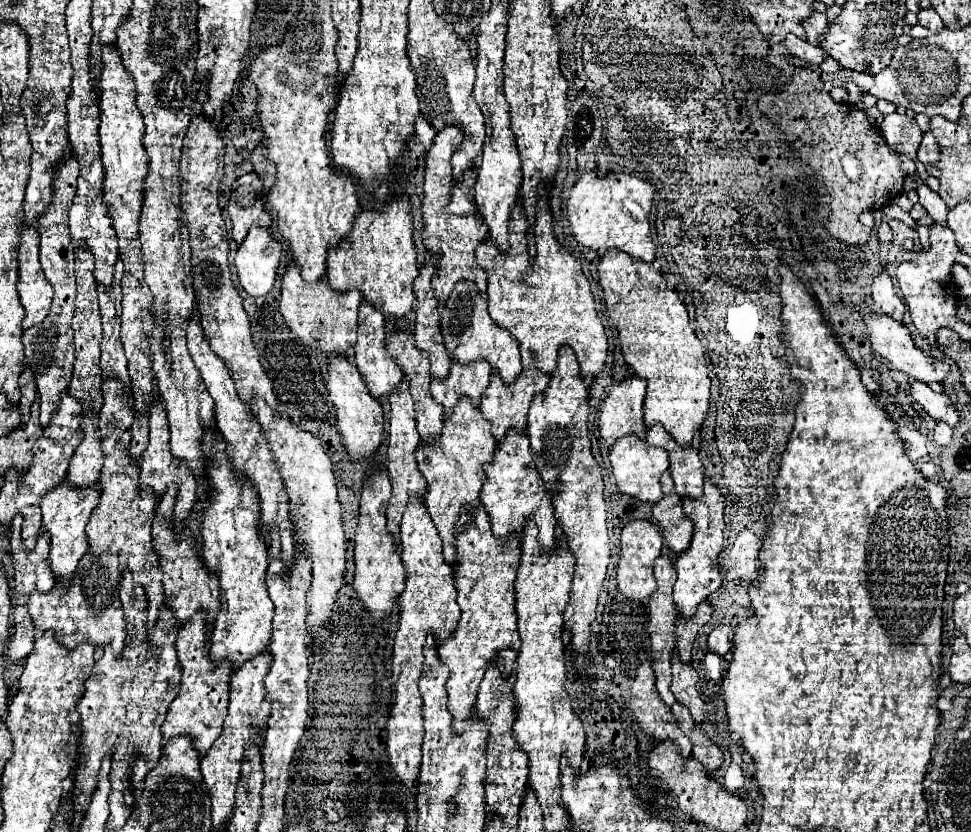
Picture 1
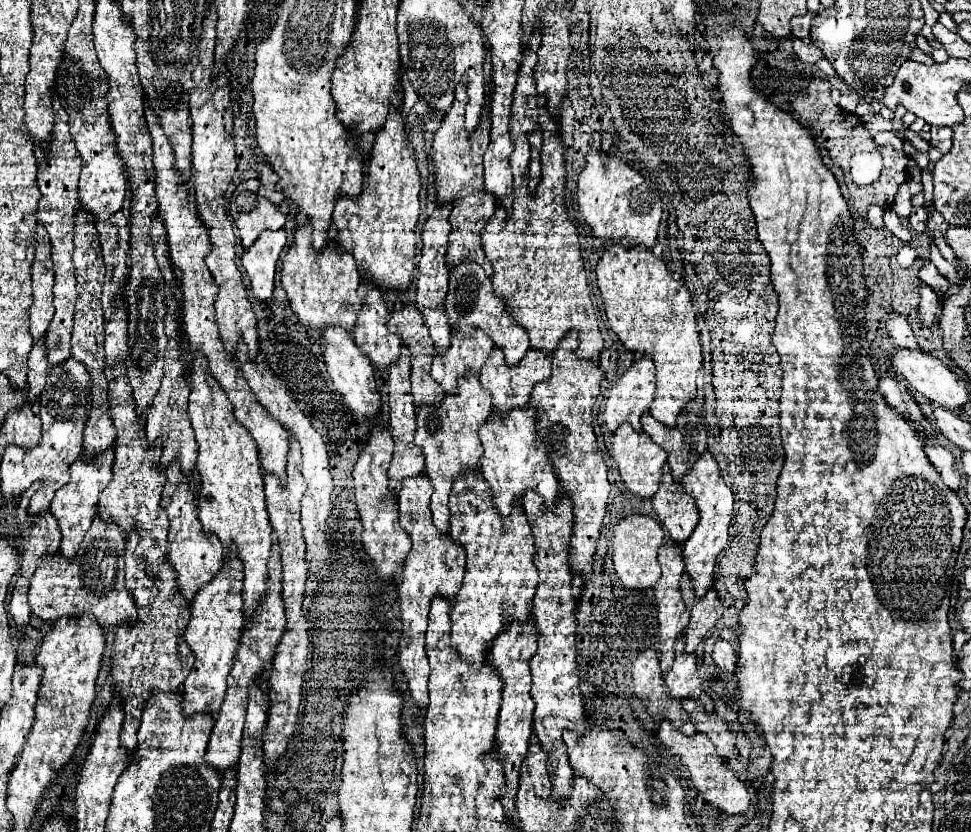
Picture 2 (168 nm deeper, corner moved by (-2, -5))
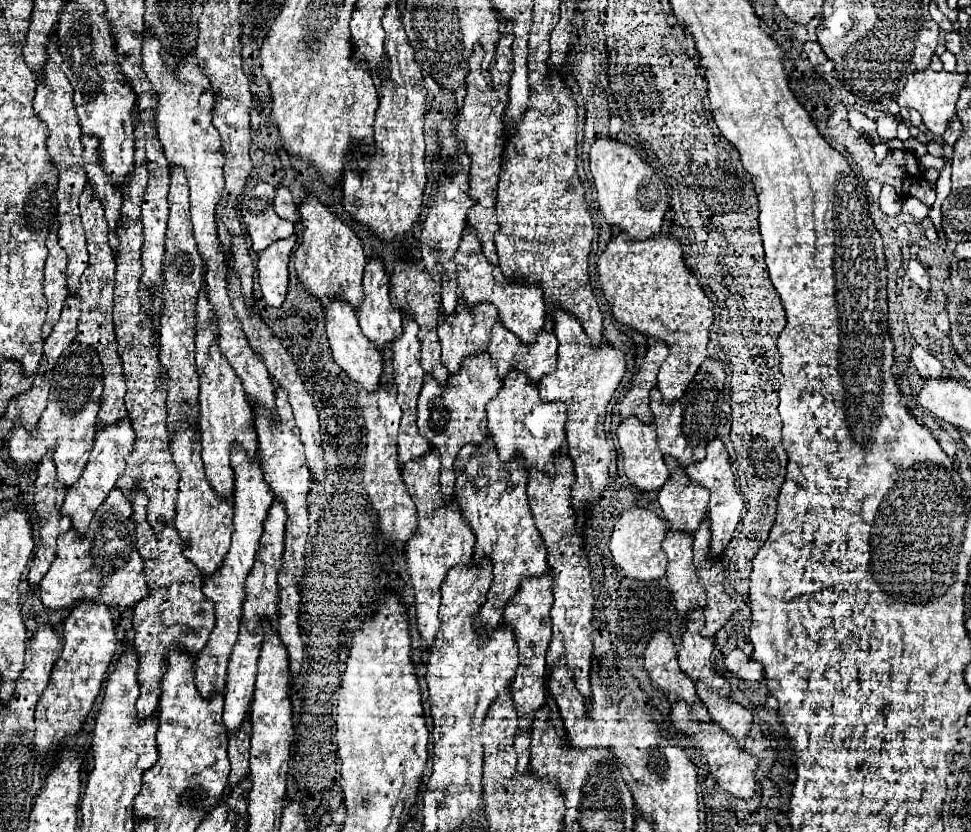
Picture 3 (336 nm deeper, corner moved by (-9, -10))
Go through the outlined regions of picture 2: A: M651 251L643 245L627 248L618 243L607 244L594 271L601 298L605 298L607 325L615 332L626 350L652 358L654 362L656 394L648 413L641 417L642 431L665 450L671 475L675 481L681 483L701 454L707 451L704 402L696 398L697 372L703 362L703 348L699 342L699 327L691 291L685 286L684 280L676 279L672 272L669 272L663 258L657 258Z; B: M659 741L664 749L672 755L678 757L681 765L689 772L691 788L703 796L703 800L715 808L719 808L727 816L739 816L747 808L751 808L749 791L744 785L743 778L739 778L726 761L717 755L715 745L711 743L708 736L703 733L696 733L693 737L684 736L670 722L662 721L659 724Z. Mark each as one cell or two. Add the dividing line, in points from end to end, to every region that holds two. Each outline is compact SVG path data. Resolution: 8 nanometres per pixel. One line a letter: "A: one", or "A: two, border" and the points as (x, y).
A: two, border (695, 397), (680, 412), (675, 426), (667, 426), (648, 413)
B: one

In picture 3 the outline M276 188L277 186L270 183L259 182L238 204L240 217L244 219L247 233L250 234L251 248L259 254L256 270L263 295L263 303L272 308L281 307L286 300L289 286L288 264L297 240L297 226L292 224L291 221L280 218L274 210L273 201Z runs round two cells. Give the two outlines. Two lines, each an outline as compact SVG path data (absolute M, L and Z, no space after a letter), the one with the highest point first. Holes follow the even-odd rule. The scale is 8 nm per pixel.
M261 183L244 196L238 204L240 217L251 238L251 248L260 254L266 247L296 233L297 226L280 218L275 212L273 201L277 186Z
M296 233L272 243L259 254L258 281L264 305L279 308L287 297L291 254L296 246Z

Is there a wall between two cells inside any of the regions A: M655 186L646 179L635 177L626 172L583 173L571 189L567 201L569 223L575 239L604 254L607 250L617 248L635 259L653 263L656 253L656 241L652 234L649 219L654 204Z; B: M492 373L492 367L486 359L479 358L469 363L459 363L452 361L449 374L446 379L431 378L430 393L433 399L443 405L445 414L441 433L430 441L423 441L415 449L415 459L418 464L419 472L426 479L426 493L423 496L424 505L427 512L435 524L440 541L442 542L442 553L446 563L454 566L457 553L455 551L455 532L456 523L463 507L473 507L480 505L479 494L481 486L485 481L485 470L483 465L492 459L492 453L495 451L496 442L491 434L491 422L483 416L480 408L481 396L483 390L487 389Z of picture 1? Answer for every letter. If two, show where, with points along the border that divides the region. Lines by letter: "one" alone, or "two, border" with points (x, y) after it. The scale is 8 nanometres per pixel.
A: one
B: two, border (479, 407), (466, 395), (463, 395), (451, 411), (446, 414)

